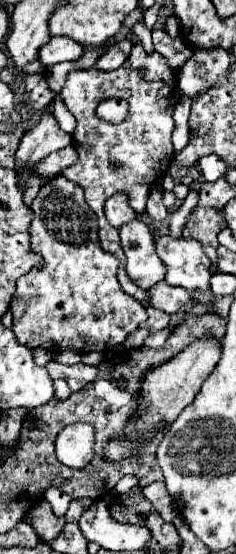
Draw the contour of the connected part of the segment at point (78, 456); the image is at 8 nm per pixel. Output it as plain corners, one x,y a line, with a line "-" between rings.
74,423
64,427
56,439
56,455
60,463
82,469
94,455
94,427
90,423

